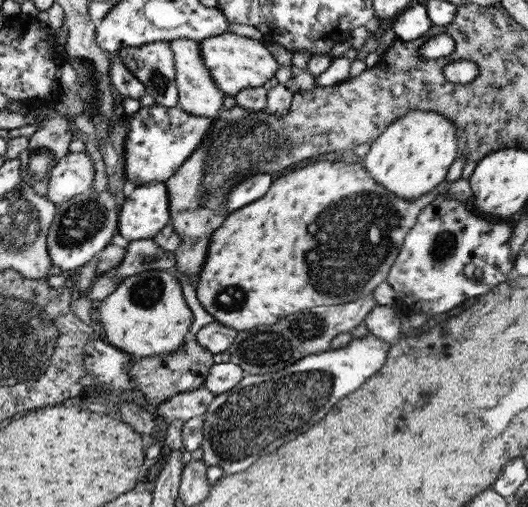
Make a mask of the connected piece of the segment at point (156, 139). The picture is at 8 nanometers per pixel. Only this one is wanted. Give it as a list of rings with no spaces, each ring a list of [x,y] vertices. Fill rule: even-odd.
[[[163,105],[141,106],[136,112],[126,118],[128,137],[124,146],[124,177],[133,180],[138,185],[165,182],[185,162],[186,158],[200,147],[202,140],[208,135],[214,118],[195,116],[185,112],[181,107],[166,107]]]

